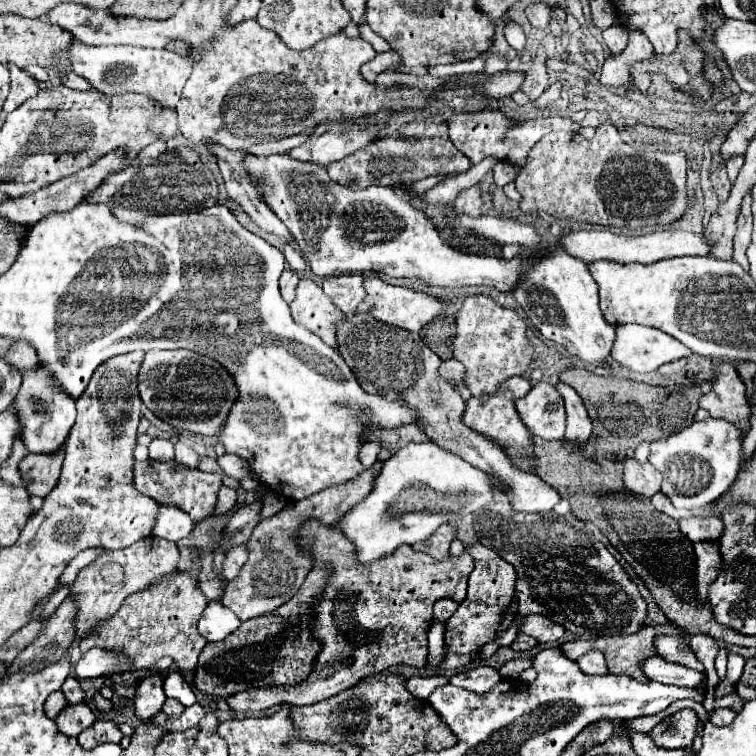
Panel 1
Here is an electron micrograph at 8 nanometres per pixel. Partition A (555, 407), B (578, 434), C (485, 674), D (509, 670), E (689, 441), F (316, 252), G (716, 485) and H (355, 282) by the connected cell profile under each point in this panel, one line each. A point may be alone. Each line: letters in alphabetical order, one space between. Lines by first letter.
A
B
C
D
E G
F
H

